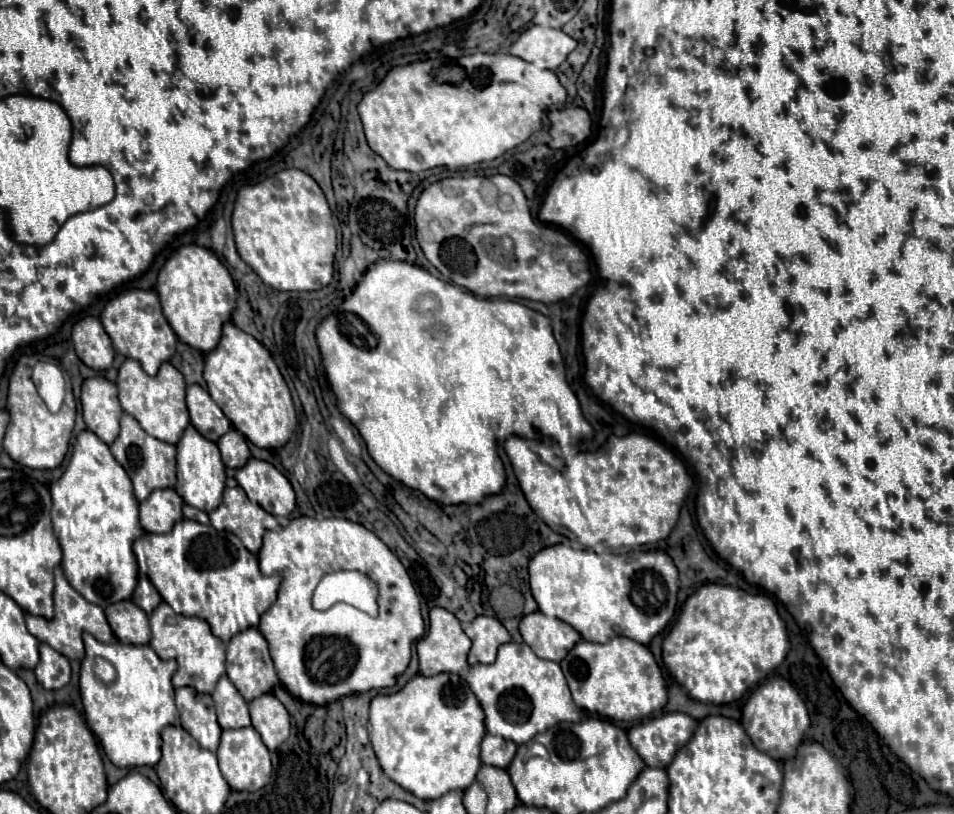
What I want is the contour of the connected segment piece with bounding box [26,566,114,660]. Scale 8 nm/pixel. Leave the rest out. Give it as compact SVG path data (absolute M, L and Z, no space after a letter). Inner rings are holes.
M60 566L54 568L54 618L46 620L40 616L26 616L28 632L38 638L40 642L46 642L54 650L58 650L68 660L82 660L84 658L84 646L82 646L82 632L94 634L100 642L112 642L114 634L106 622L106 614L100 606L94 606L92 602L86 602L82 594L78 594L66 580Z

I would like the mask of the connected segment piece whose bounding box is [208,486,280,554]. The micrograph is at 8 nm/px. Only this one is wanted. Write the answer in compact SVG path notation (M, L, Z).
M240 486L226 488L222 504L208 514L210 526L236 534L242 544L258 554L262 546L262 534L266 530L278 530L280 522L272 514L266 514L258 504L250 502Z

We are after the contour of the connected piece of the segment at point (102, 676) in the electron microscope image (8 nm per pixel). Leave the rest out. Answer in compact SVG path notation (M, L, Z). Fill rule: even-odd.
M98 658L98 680L102 680L104 684L110 684L114 678L116 678L116 670L114 670L114 666L112 666L110 662Z

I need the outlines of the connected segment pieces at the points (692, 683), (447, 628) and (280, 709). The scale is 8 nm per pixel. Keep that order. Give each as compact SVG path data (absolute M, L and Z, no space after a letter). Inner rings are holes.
M704 584L682 606L676 624L662 644L662 660L674 680L686 688L692 700L704 704L730 704L740 700L748 690L762 682L778 668L790 650L786 624L776 612L774 602L764 594L748 594L724 584Z
M432 608L430 610L430 630L416 644L416 650L418 650L418 662L420 662L420 674L422 676L436 676L442 672L464 674L470 670L470 664L468 664L470 638L460 628L460 622L456 620L456 616L446 612L444 608Z
M274 694L258 696L250 702L254 730L262 736L264 746L274 752L290 734L290 716Z

